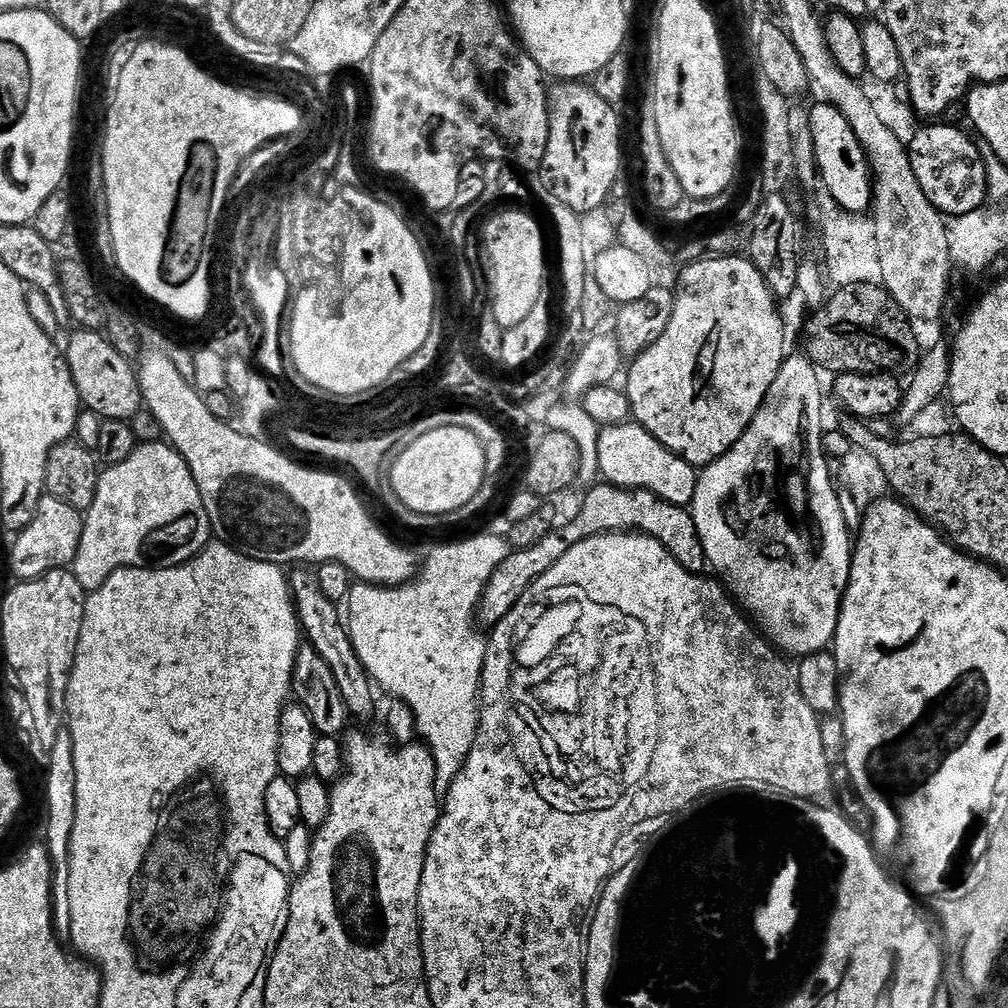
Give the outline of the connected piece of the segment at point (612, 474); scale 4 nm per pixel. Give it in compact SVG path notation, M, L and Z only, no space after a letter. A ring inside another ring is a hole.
M634 420L603 425L599 431L599 471L607 483L623 488L645 488L672 504L691 503L698 472L684 456L670 451L659 437Z

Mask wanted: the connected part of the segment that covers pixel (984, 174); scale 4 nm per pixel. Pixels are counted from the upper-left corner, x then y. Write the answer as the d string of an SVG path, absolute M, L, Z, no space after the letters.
M944 122L925 123L928 125L913 138L912 144L910 140L914 172L922 190L941 213L949 217L975 213L985 207L984 199L990 196L990 167L979 146L958 125L940 123Z

